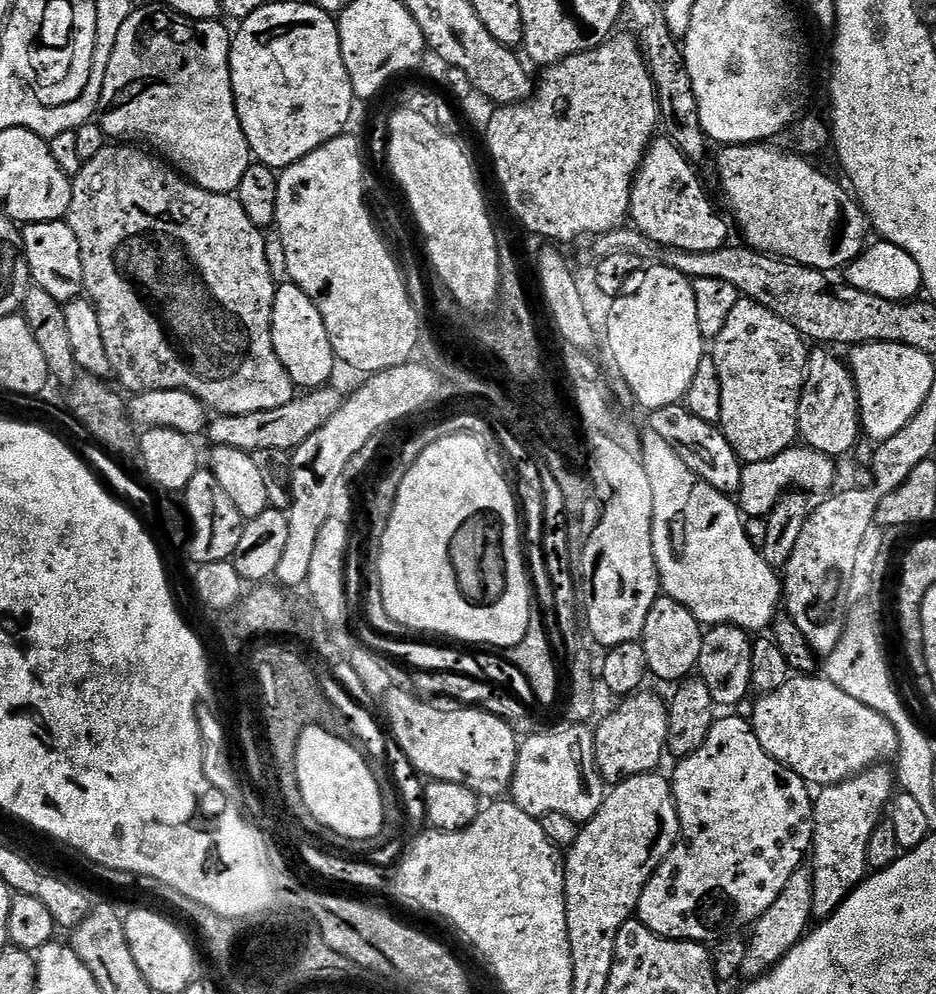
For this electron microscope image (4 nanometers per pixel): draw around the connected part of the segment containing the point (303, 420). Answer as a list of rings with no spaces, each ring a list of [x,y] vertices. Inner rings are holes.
[[[325,386],[303,393],[304,399],[293,398],[289,404],[279,404],[274,410],[262,410],[245,416],[221,415],[216,424],[220,431],[219,443],[226,448],[237,448],[243,452],[261,454],[260,452],[286,452],[291,453],[304,442],[316,430],[325,426],[335,412],[339,410],[342,396]]]

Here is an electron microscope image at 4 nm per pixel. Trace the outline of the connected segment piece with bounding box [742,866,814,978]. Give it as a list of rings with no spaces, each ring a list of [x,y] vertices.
[[[802,866],[792,875],[790,882],[786,884],[786,890],[782,890],[774,906],[770,906],[770,910],[766,910],[766,914],[756,921],[751,929],[752,940],[747,941],[748,949],[744,955],[743,975],[748,975],[748,978],[763,976],[805,936],[813,920],[812,874],[807,867]]]

